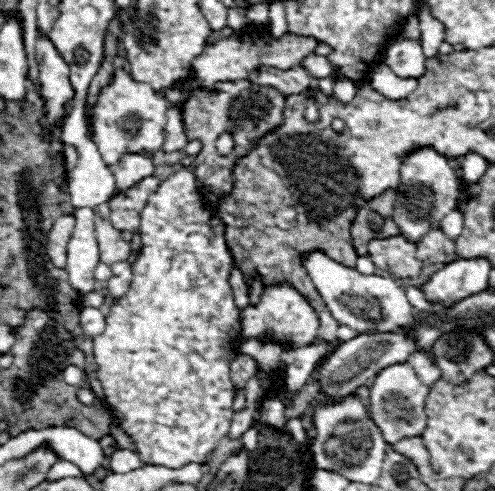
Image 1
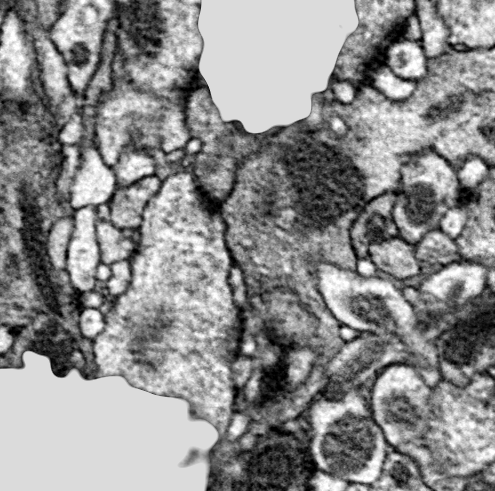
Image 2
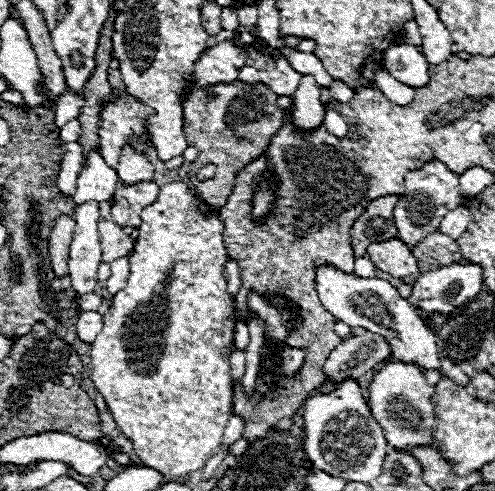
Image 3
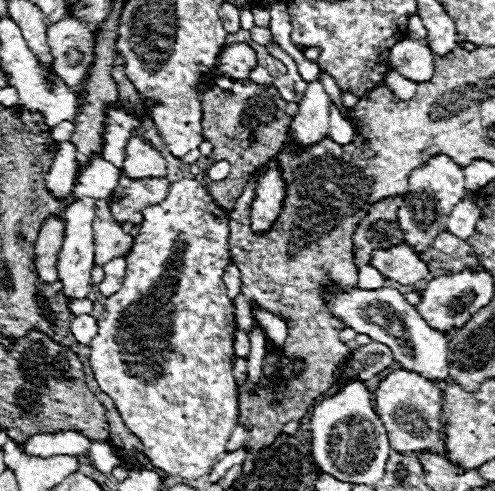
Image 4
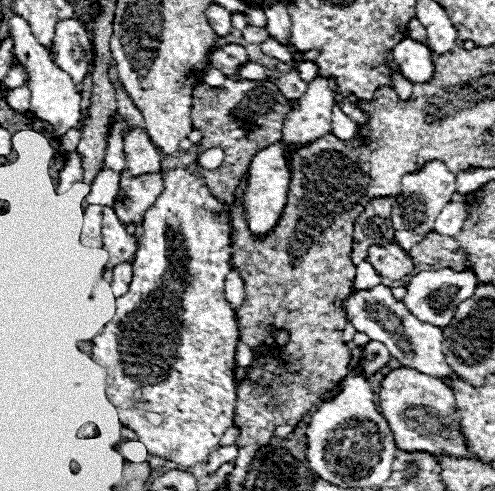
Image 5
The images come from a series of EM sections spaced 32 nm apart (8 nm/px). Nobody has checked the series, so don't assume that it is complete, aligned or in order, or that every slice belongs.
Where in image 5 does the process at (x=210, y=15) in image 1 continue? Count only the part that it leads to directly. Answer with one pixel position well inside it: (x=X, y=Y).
(x=218, y=16)

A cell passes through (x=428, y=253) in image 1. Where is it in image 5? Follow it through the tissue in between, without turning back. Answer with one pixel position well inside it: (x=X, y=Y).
(x=443, y=252)

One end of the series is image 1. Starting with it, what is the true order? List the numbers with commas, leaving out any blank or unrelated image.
1, 2, 3, 4, 5

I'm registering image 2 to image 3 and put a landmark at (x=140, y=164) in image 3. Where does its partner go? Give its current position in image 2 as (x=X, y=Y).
(x=141, y=159)

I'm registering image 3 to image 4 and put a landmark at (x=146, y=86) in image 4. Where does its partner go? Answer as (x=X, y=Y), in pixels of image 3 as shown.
(x=135, y=93)

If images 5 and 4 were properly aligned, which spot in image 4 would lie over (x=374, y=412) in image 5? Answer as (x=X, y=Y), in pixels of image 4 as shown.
(x=371, y=411)

